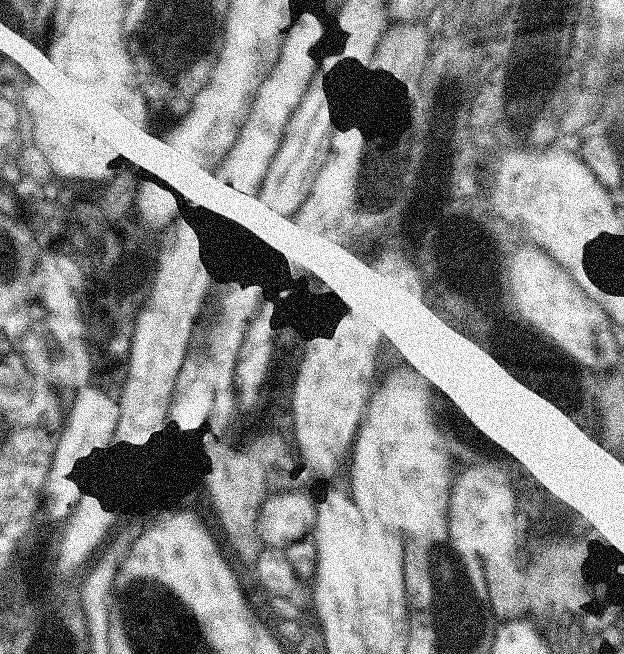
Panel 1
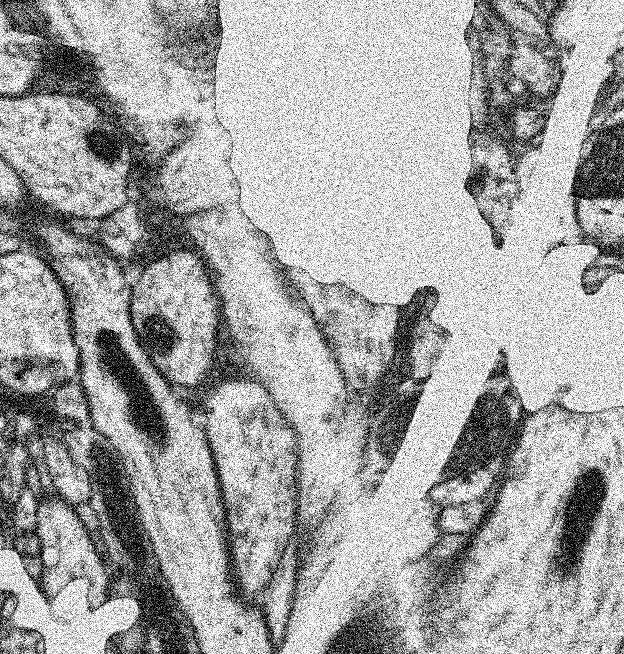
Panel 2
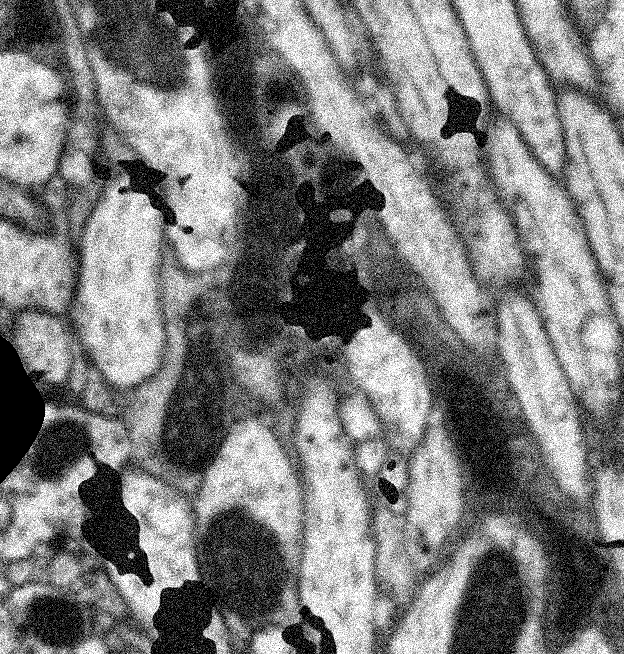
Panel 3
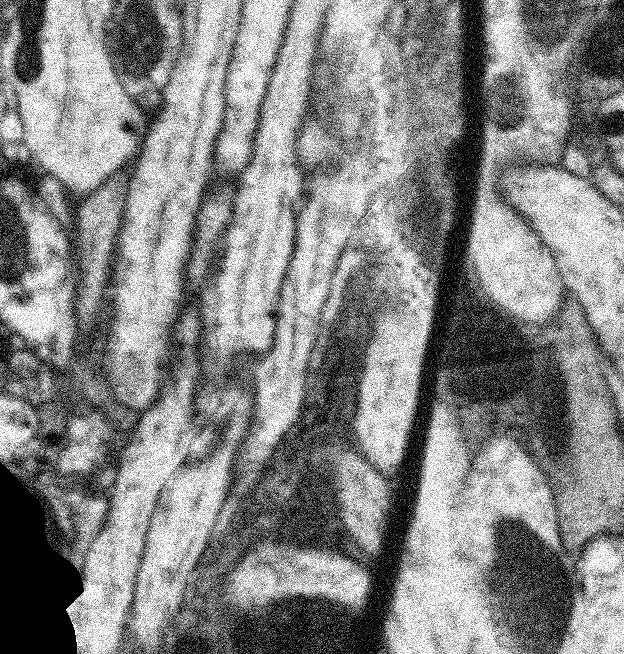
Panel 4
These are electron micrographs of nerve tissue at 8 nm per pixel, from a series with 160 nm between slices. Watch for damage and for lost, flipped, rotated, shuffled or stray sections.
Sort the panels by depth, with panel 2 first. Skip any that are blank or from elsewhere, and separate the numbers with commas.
2, 1, 4, 3

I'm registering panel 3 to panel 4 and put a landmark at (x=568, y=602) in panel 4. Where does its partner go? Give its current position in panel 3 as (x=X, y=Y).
(x=202, y=554)

